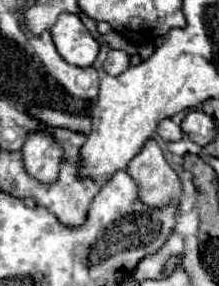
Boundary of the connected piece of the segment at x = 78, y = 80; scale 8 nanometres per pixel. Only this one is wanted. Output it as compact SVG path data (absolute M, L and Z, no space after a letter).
M23 28L23 32L27 34L27 40L31 42L31 46L35 48L35 54L43 60L45 70L47 70L71 96L77 96L77 98L91 98L91 100L97 98L97 94L99 94L99 74L97 74L97 70L95 70L93 66L81 68L81 66L71 66L71 64L67 64L67 62L59 56L59 52L57 52L57 48L55 48L55 44L53 44L53 40L51 40L51 36L49 36L47 32L41 34L39 38L35 38L33 34L29 34L25 28Z

